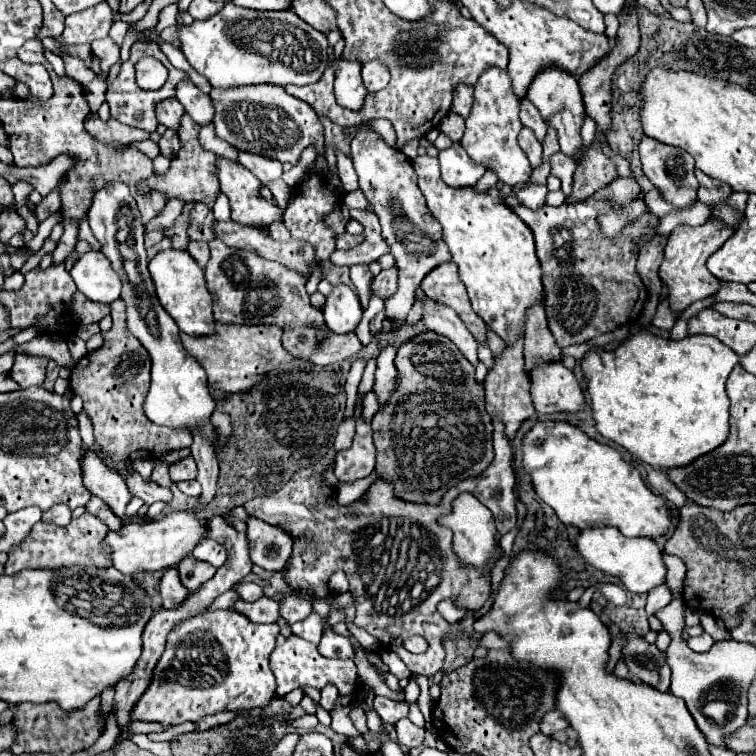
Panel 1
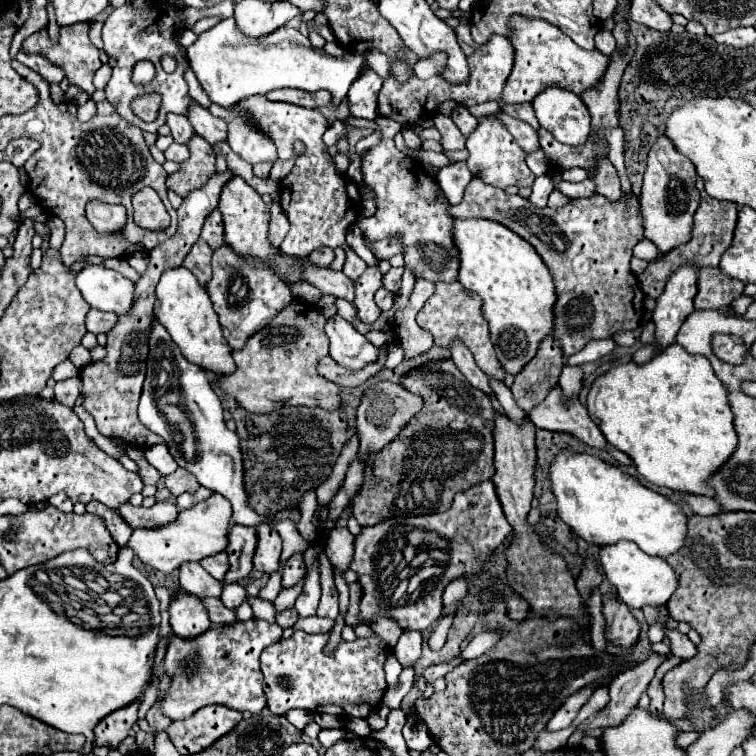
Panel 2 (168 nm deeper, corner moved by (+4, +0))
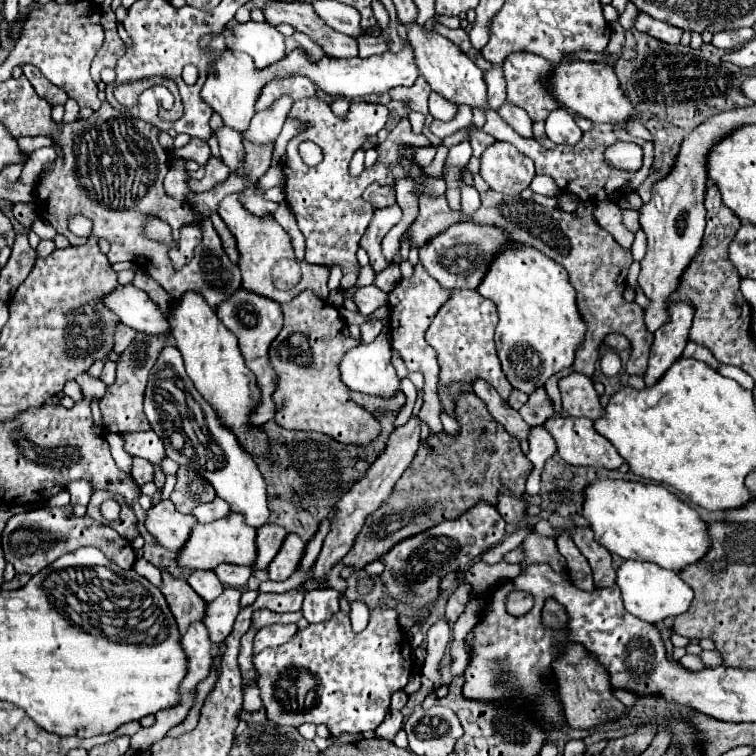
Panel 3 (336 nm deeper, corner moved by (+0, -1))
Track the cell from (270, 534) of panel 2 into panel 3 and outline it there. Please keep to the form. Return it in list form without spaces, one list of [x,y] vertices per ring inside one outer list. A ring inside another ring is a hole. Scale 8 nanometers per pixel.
[[[298,535],[286,537],[286,545],[282,545],[278,557],[274,557],[274,561],[268,567],[270,579],[272,581],[286,581],[298,569],[304,549],[306,549],[306,543]]]

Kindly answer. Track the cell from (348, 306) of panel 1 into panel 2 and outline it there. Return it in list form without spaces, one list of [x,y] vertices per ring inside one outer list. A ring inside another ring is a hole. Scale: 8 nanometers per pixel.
[[[340,314],[326,320],[326,334],[330,338],[330,356],[338,364],[356,370],[368,362],[376,362],[376,346]]]

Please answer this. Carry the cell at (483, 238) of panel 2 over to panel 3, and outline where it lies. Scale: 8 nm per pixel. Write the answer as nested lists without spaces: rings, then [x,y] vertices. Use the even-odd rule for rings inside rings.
[[[524,243],[512,245],[512,247],[506,247],[502,253],[498,253],[482,285],[478,287],[478,293],[482,293],[482,297],[486,299],[492,299],[498,307],[500,321],[496,327],[496,349],[502,361],[502,371],[506,373],[514,389],[530,395],[536,389],[544,387],[552,375],[564,371],[574,363],[574,355],[586,337],[586,323],[578,313],[576,291],[570,285],[568,273],[562,265],[558,265],[556,261],[548,259],[546,255],[542,255],[540,251],[534,251]]]

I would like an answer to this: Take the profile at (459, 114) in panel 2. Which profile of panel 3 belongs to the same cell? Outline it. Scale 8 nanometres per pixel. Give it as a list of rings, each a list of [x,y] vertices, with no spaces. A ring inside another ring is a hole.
[[[476,131],[476,133],[472,135],[472,139],[470,139],[472,155],[474,155],[474,157],[480,157],[480,155],[482,155],[482,151],[484,151],[488,145],[492,145],[492,141],[494,141],[494,137],[486,135],[484,131]]]

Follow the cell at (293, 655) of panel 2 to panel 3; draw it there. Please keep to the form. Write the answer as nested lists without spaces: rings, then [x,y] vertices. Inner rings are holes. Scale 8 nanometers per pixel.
[[[376,607],[362,633],[354,633],[350,617],[338,611],[330,621],[308,625],[278,649],[254,657],[260,697],[270,721],[300,727],[302,723],[326,725],[330,735],[374,731],[390,709],[392,693],[406,687],[412,671],[412,647],[398,625],[392,607]]]

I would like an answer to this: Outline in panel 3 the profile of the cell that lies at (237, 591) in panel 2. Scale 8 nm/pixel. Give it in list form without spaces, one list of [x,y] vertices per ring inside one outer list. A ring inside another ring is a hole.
[[[226,587],[220,597],[208,603],[202,623],[206,625],[210,633],[210,641],[220,649],[222,641],[230,635],[230,629],[236,621],[236,615],[240,611],[240,591]]]

